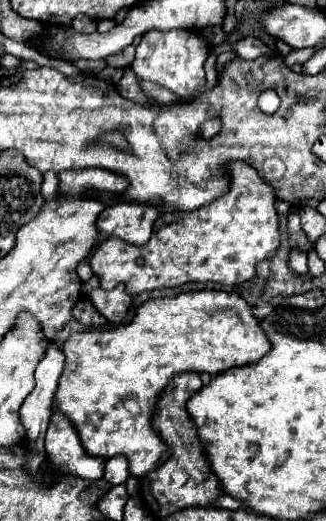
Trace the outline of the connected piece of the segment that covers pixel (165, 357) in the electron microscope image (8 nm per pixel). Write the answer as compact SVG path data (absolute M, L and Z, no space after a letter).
M191 290L147 300L135 310L129 324L113 330L85 330L71 334L65 340L65 368L55 394L57 408L63 414L67 412L69 420L75 424L87 454L101 458L125 456L129 460L129 472L133 476L145 476L171 456L171 448L167 448L165 440L153 426L157 402L171 378L181 372L207 372L215 376L235 366L259 362L261 356L271 350L271 342L259 324L261 320L253 314L253 306L237 292Z

